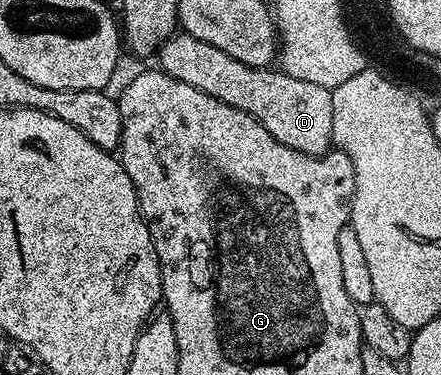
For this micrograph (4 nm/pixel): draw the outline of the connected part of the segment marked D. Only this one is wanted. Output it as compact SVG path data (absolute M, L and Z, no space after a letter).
M176 33L163 42L157 52L158 66L169 77L177 81L185 81L185 85L193 85L193 89L201 89L201 93L209 93L209 97L217 97L225 105L233 105L233 109L241 109L249 113L281 145L289 145L289 149L297 149L306 155L325 155L332 146L333 140L333 101L332 88L313 85L310 81L297 81L297 77L289 77L282 69L268 69L266 67L250 67L237 57L229 57L221 49L213 49L213 45L205 45L205 41L197 41L197 37L186 33Z

